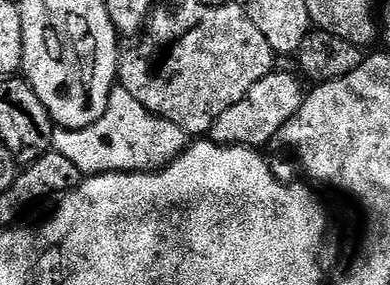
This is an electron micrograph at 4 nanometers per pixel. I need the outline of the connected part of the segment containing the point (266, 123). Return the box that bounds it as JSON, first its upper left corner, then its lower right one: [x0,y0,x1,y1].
[207,70,307,150]

